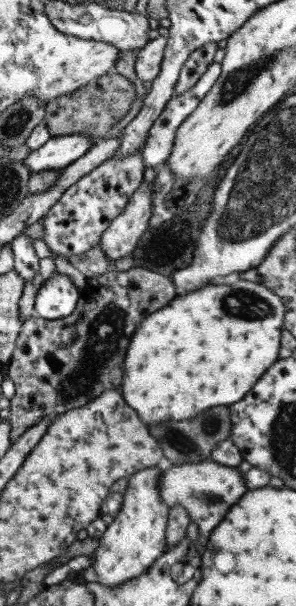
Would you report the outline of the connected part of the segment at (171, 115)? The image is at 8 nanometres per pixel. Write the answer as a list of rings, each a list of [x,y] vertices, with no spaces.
[[[212,61],[206,67],[206,70],[198,77],[198,80],[191,87],[188,87],[186,92],[182,92],[182,94],[179,95],[172,95],[168,99],[168,102],[161,110],[160,115],[154,120],[154,123],[152,123],[152,126],[148,129],[147,139],[143,144],[141,154],[143,169],[152,168],[156,170],[157,167],[164,164],[165,160],[170,156],[177,128],[180,124],[184,123],[184,120],[188,118],[190,113],[192,113],[199,104],[199,100],[210,90],[213,82],[218,78],[220,71],[220,63]]]

